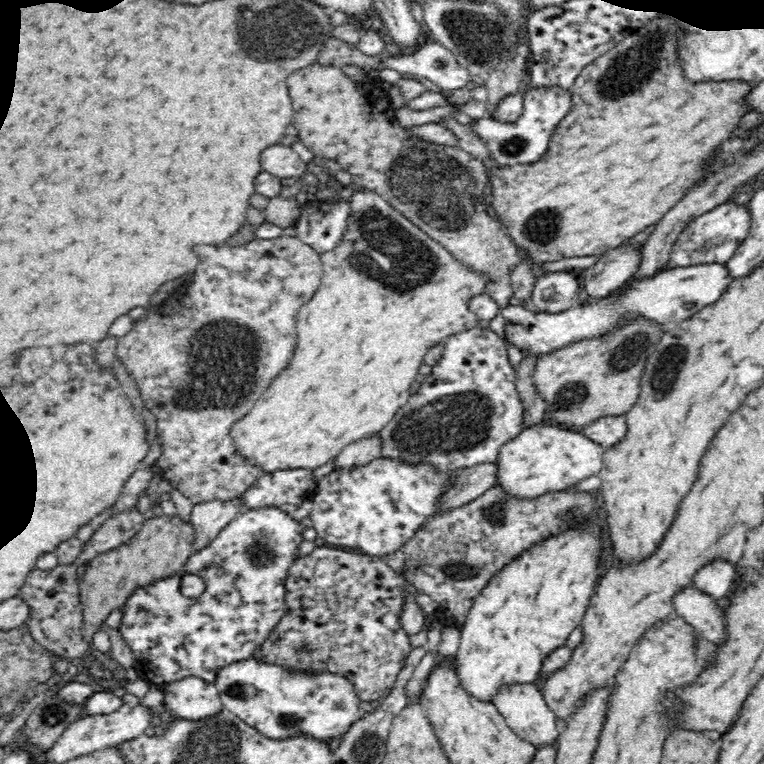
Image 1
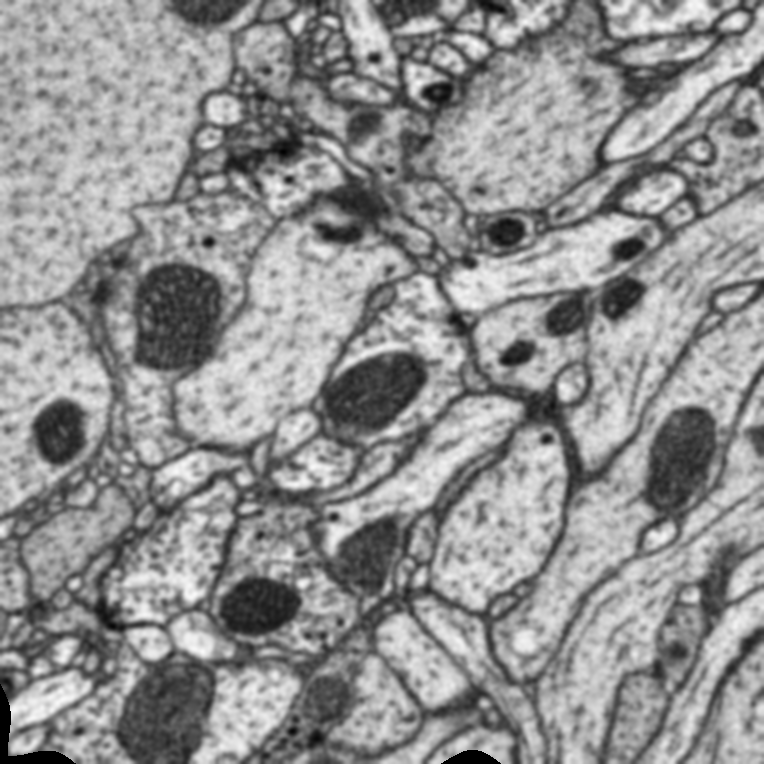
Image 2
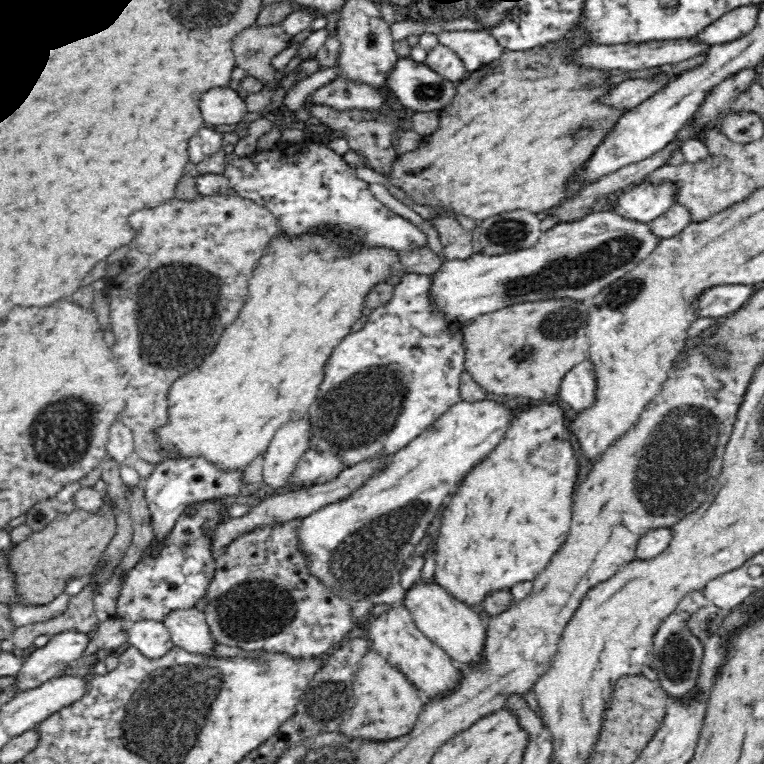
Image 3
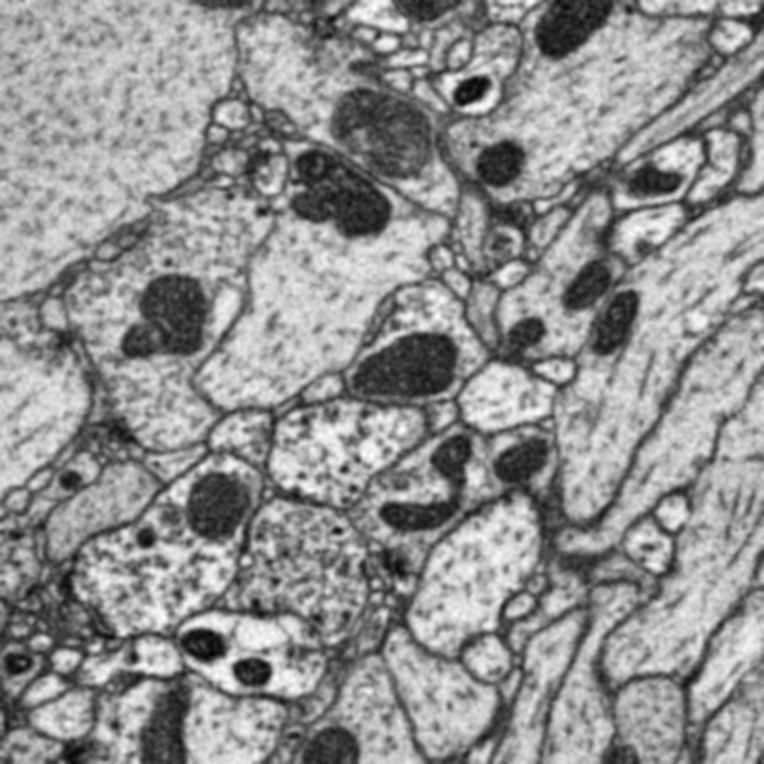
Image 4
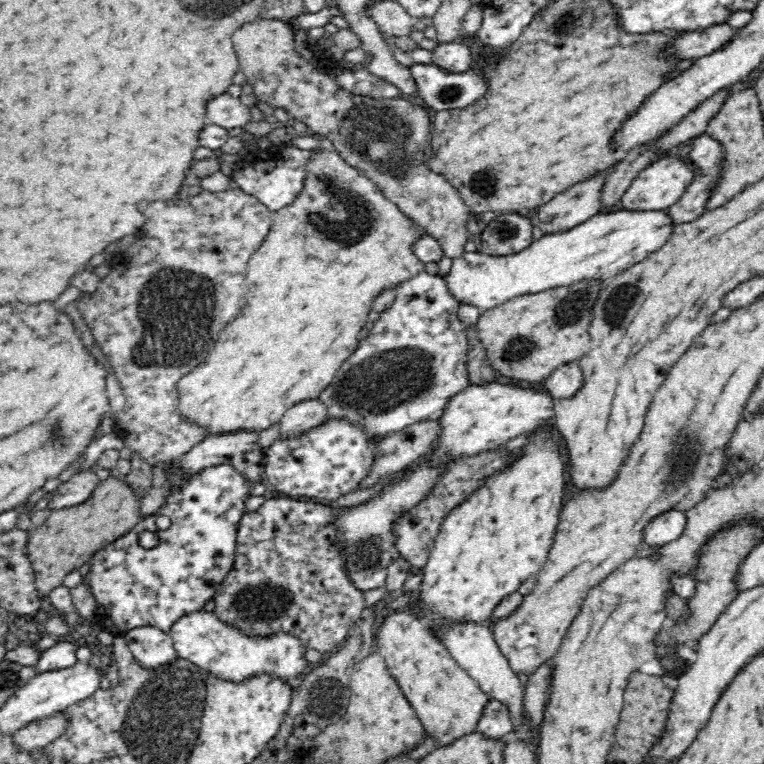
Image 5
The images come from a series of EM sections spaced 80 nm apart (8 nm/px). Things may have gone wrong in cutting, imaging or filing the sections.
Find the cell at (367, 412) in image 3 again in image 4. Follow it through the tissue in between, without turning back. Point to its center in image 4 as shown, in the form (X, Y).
(426, 352)

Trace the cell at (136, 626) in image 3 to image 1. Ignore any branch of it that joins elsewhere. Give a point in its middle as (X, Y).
(192, 698)

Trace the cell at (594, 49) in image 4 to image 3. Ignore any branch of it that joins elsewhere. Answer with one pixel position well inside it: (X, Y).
(516, 131)

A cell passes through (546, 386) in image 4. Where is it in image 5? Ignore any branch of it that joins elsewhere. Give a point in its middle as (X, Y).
(481, 418)

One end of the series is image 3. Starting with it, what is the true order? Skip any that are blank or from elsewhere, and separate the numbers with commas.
3, 2, 5, 1, 4

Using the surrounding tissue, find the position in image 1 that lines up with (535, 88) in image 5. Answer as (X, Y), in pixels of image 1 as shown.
(588, 142)

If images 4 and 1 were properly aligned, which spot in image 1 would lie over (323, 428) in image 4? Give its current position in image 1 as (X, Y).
(369, 478)

